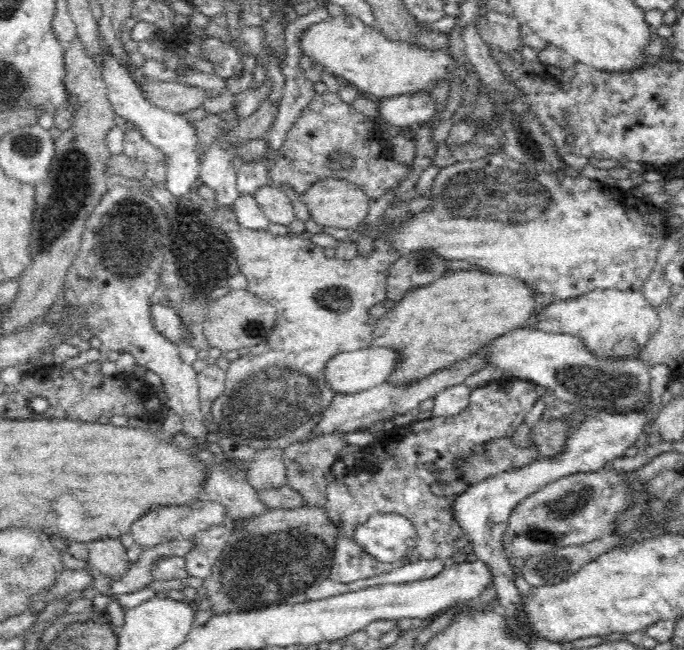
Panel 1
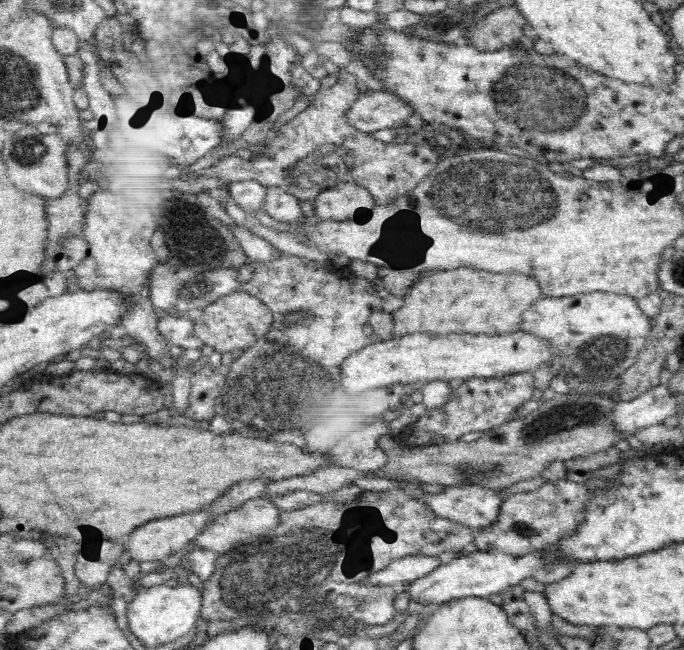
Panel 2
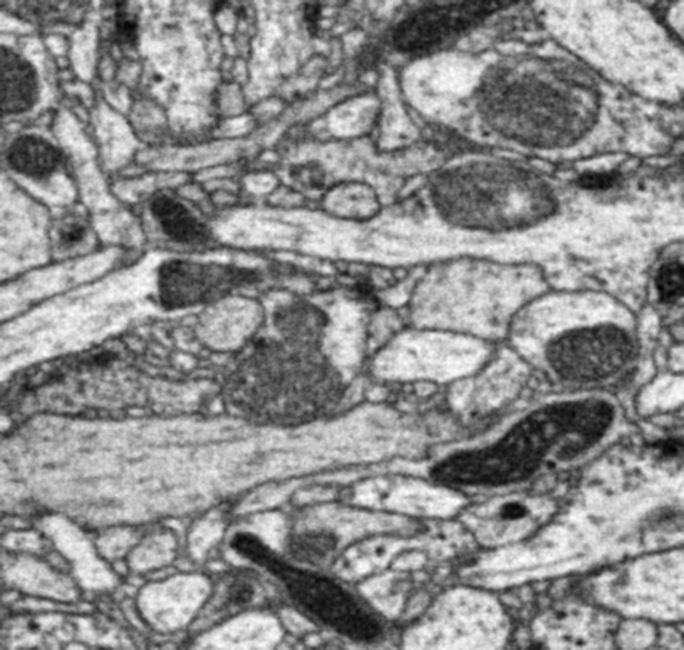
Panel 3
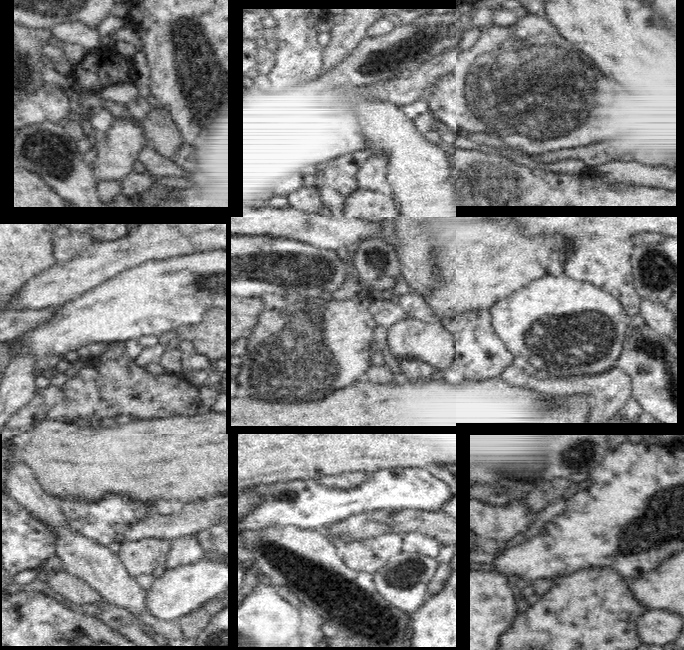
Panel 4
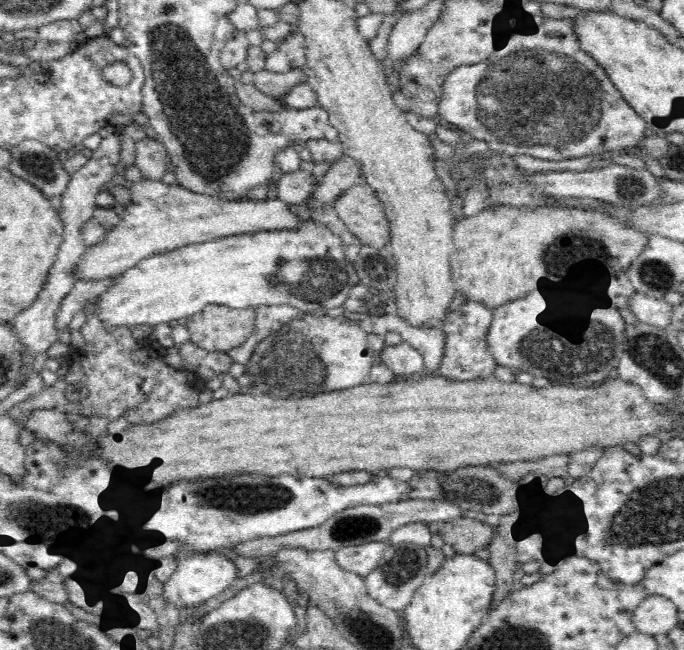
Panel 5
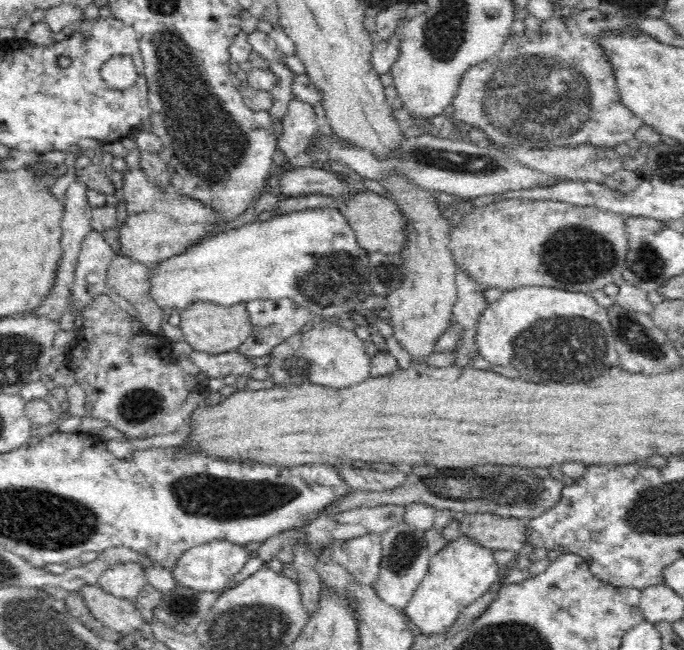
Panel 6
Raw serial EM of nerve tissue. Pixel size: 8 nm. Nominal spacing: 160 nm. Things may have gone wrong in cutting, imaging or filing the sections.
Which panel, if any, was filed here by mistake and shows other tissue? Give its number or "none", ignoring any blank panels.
none

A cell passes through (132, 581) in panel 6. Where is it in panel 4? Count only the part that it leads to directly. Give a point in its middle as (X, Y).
(143, 557)

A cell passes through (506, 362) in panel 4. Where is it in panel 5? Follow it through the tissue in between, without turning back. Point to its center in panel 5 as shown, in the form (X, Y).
(467, 354)

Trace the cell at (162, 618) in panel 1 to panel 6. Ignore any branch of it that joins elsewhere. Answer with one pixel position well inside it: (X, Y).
(210, 568)

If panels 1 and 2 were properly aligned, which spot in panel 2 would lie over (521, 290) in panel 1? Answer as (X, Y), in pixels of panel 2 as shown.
(521, 290)

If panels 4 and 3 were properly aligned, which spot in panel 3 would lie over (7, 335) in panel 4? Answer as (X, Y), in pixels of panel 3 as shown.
(9, 328)

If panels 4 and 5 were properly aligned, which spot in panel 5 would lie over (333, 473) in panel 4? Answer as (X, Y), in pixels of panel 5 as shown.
(323, 477)

